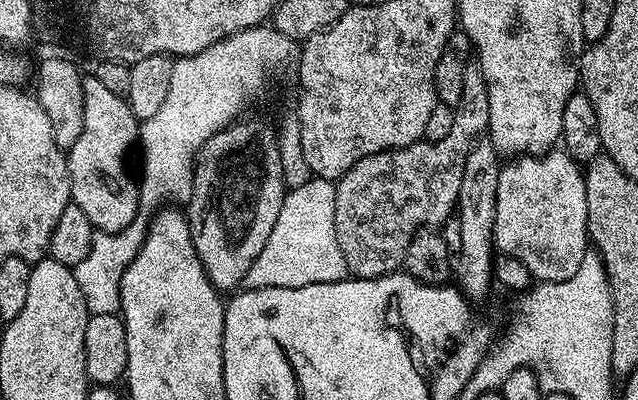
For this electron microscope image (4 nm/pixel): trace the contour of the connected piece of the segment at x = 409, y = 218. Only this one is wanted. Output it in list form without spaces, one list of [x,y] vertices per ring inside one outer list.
[[[471,67],[466,70],[464,75],[464,95],[460,99],[460,103],[454,109],[454,122],[452,123],[452,131],[448,131],[448,135],[444,135],[444,139],[439,141],[420,140],[411,145],[405,145],[402,149],[389,149],[388,151],[380,151],[376,155],[368,155],[364,159],[360,159],[360,163],[356,163],[348,170],[343,177],[338,178],[336,182],[336,239],[340,243],[340,251],[344,251],[344,263],[347,270],[355,278],[359,277],[383,277],[385,273],[395,272],[406,260],[406,248],[412,239],[412,235],[416,235],[418,229],[427,227],[442,227],[447,221],[451,220],[452,214],[455,212],[458,204],[458,196],[460,195],[460,179],[464,175],[464,159],[468,155],[471,145],[483,136],[488,129],[488,87],[484,83],[484,75],[481,69]]]

